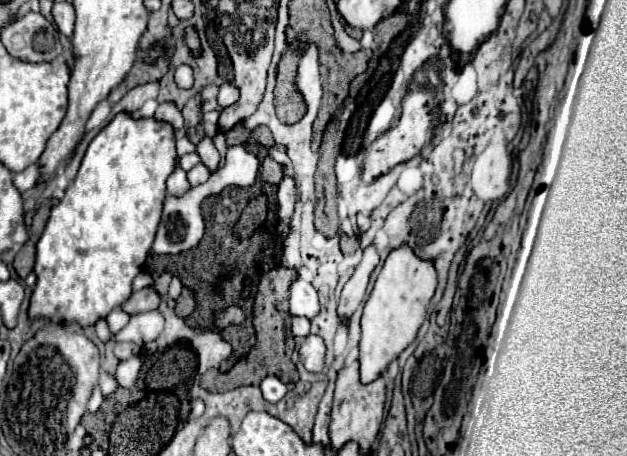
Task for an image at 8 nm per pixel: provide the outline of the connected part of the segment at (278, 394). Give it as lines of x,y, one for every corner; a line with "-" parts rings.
265,376
261,382
261,392
267,402
279,402
287,394
287,386
277,376

